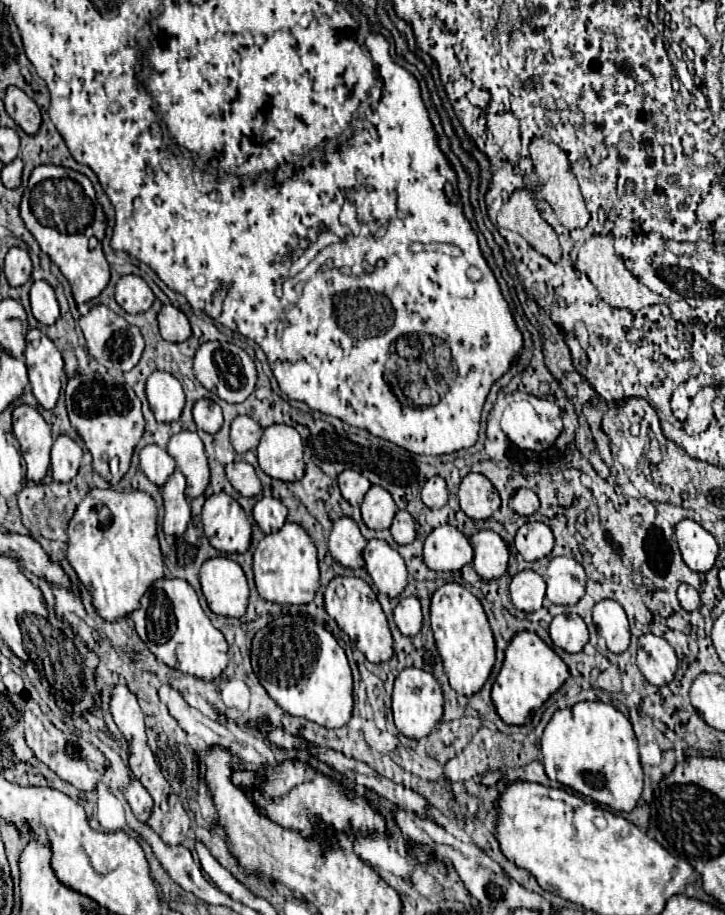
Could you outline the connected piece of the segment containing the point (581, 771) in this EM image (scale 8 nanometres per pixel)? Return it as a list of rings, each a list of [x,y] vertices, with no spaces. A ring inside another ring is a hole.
[[[600,700],[578,702],[572,708],[562,708],[554,712],[542,734],[542,764],[550,780],[558,780],[560,784],[570,786],[578,794],[598,804],[606,804],[618,812],[630,812],[642,796],[642,766],[632,724],[618,708]]]

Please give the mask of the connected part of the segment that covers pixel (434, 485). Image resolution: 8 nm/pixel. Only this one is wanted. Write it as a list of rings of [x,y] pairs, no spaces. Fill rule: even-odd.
[[[432,476],[430,480],[426,480],[424,488],[422,488],[422,502],[428,508],[442,508],[448,502],[448,488],[446,482],[440,476]]]

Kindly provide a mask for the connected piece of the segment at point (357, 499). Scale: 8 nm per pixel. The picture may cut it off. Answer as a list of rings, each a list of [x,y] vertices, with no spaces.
[[[344,470],[344,472],[338,476],[338,484],[340,484],[342,496],[344,496],[352,506],[362,504],[362,498],[364,498],[364,494],[366,494],[368,488],[370,488],[368,478],[364,478],[364,476],[362,476],[360,472],[356,472],[356,470]]]

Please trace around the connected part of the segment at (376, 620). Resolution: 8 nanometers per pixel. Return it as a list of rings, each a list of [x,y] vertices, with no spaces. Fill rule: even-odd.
[[[336,576],[334,580],[330,580],[326,594],[324,594],[324,608],[328,606],[328,614],[336,620],[336,624],[350,636],[350,640],[354,642],[354,646],[364,652],[364,656],[370,662],[386,662],[392,658],[392,634],[388,630],[388,622],[386,616],[380,608],[380,602],[374,594],[374,590],[356,576]],[[342,584],[346,588],[346,596],[338,598],[336,596],[336,586]]]

